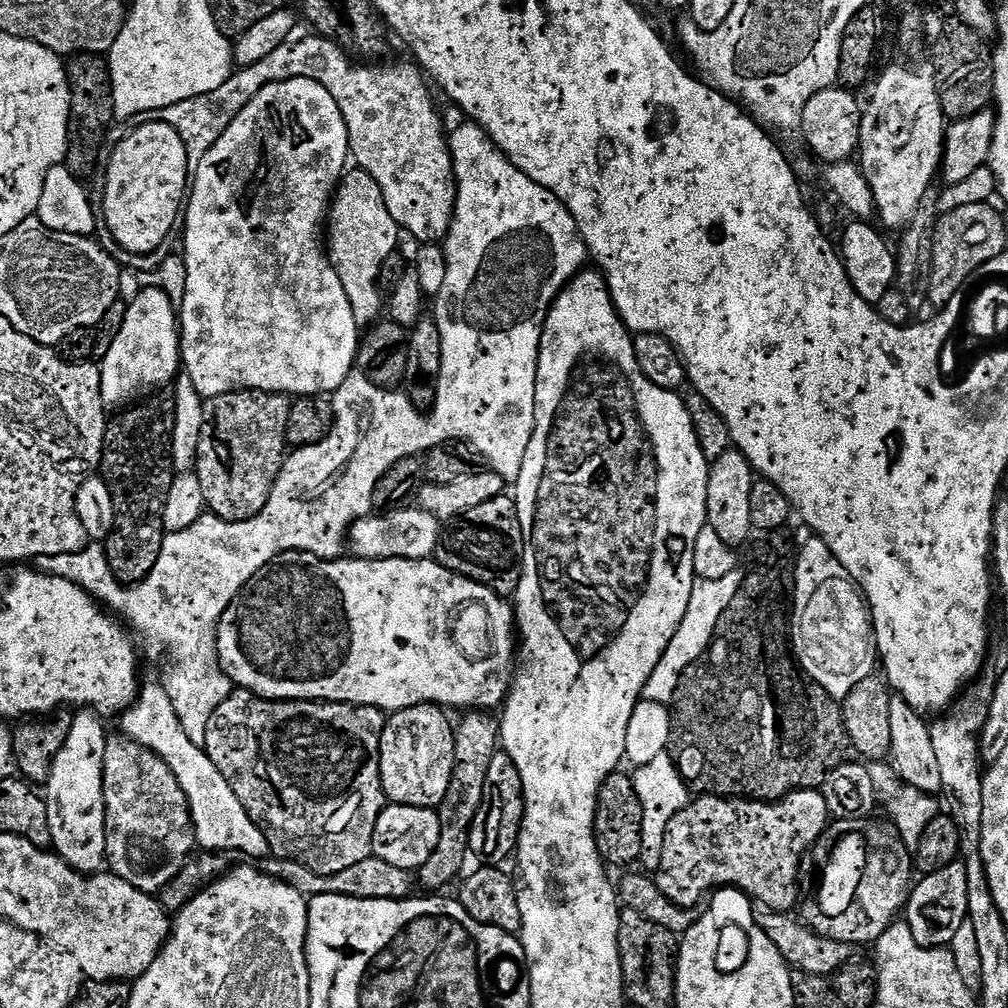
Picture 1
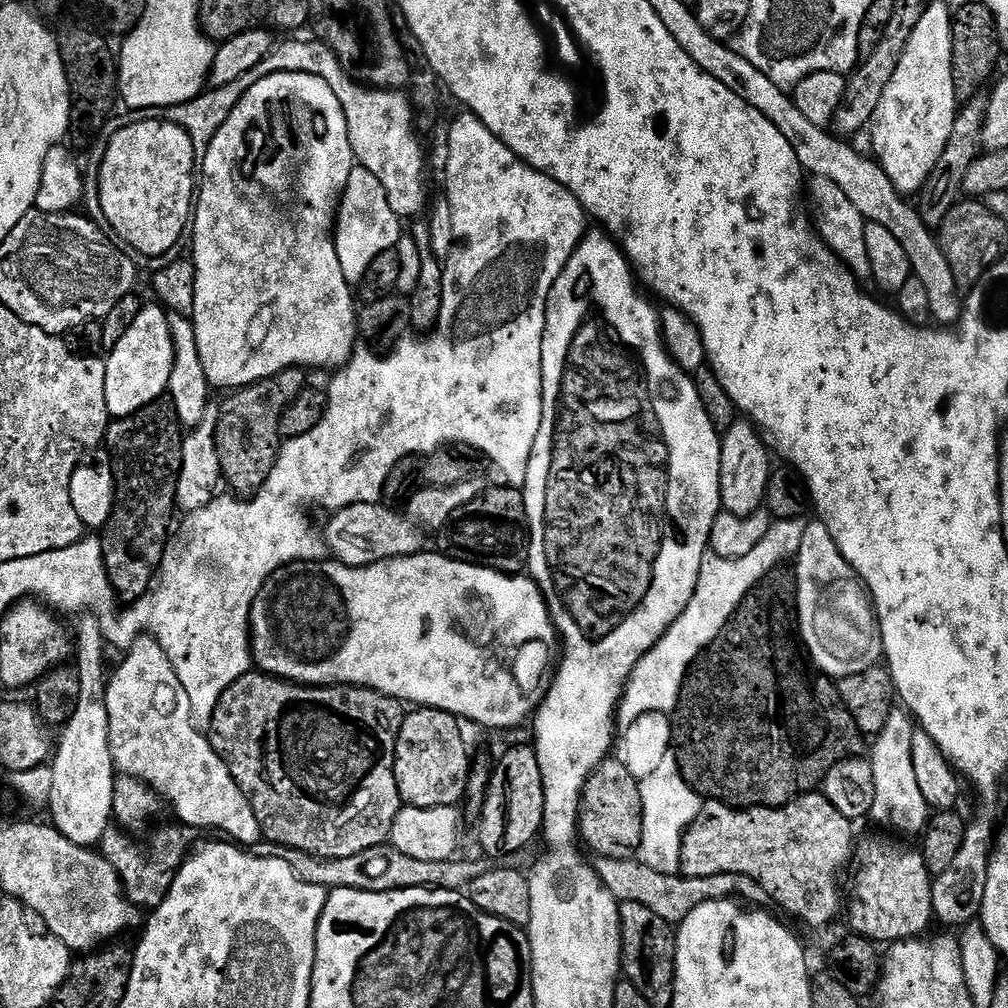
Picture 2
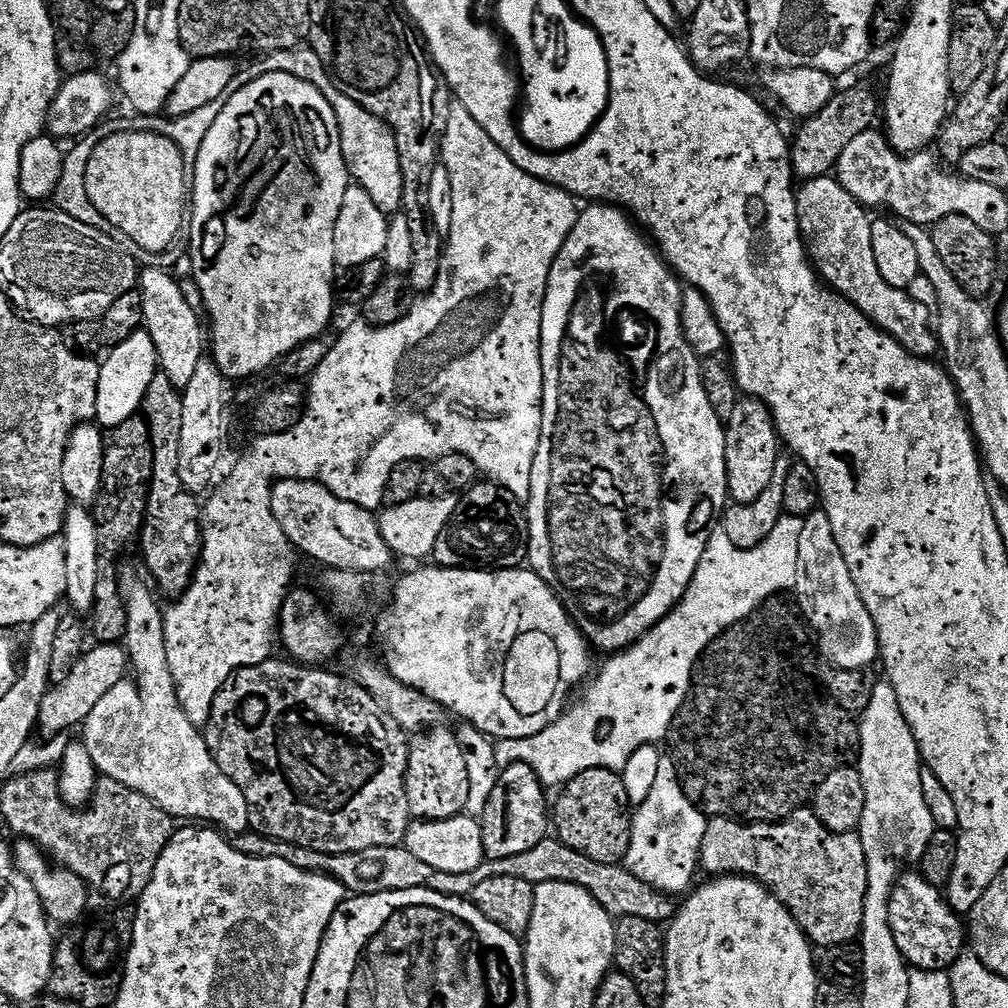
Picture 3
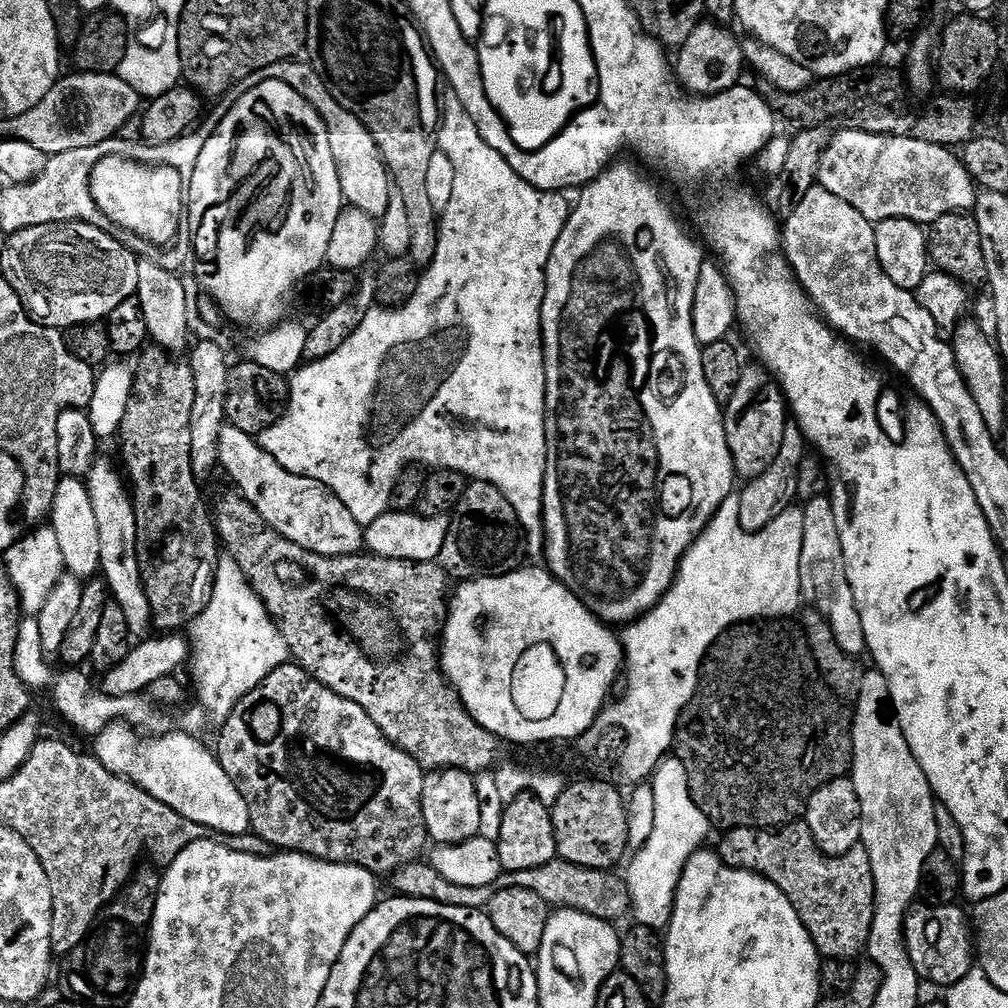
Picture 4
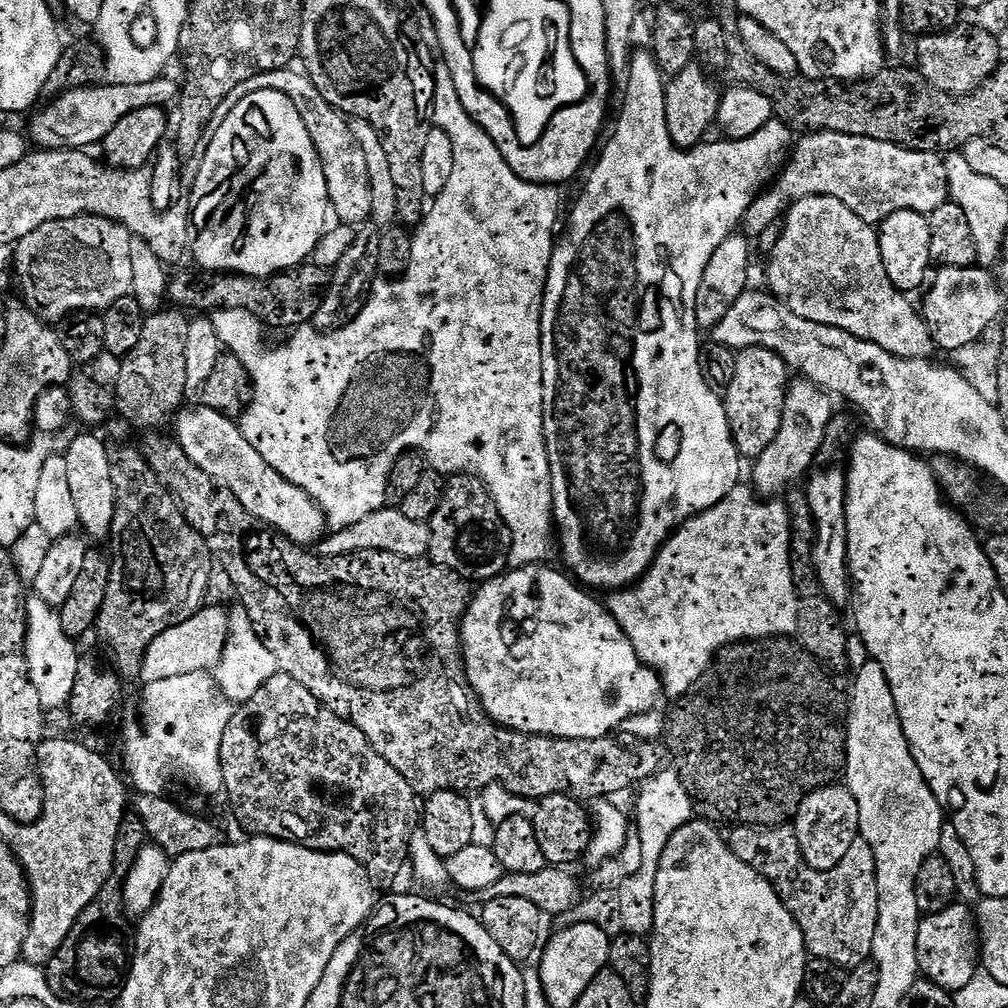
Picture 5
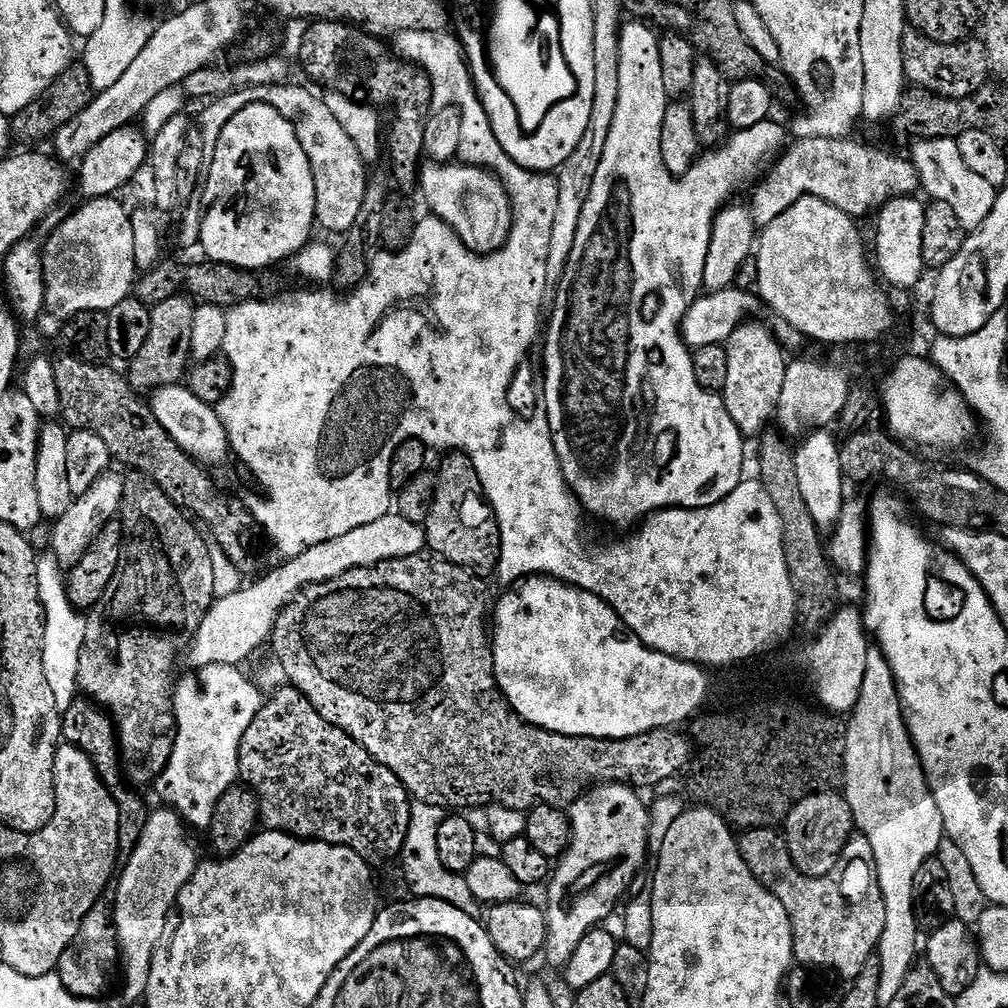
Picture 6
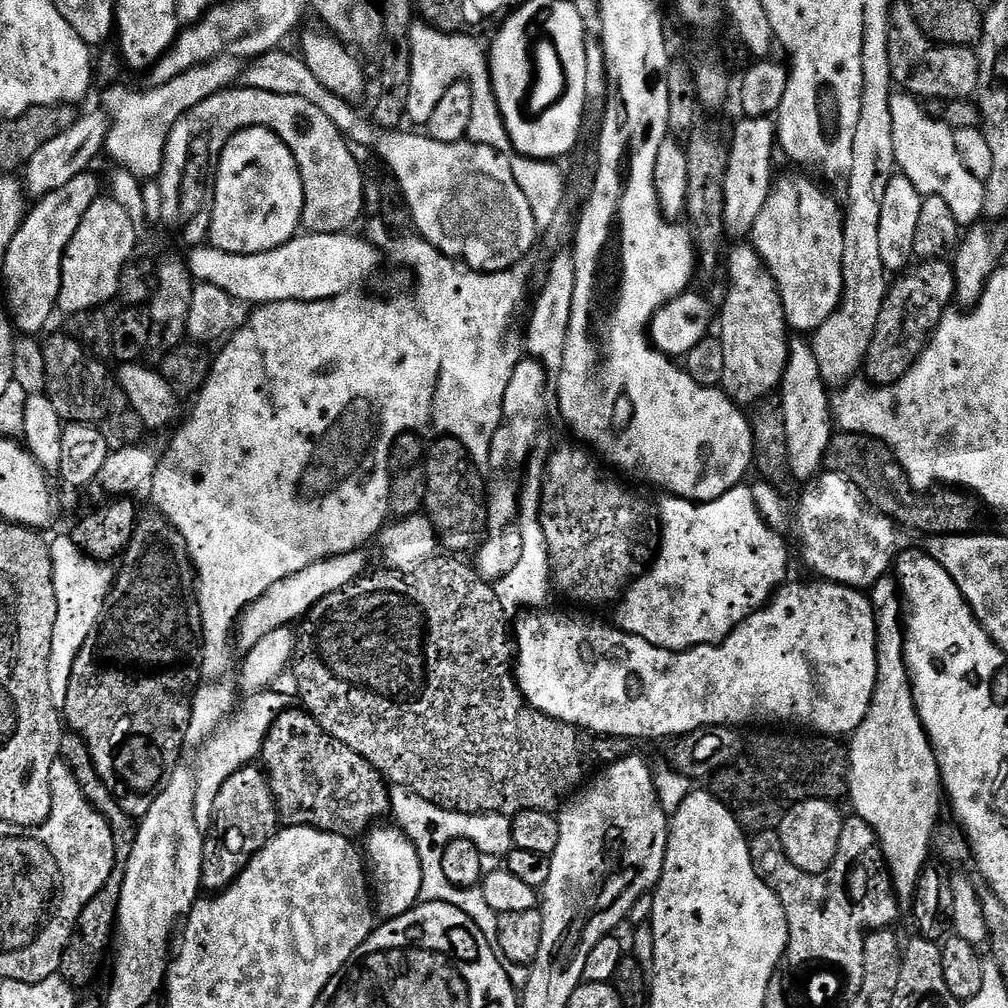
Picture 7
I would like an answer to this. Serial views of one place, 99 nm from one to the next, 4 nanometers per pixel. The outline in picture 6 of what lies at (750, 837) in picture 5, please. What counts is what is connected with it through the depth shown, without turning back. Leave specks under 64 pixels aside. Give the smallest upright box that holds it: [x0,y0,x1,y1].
[738,826,886,982]

